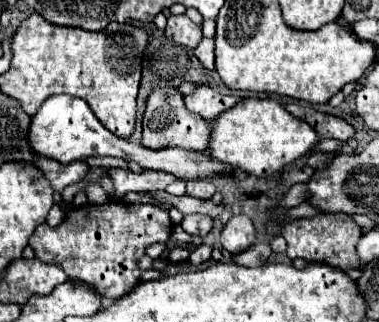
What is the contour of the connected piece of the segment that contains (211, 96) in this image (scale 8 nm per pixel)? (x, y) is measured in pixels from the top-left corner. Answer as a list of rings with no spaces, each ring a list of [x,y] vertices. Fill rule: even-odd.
[[[198,85],[190,95],[184,97],[184,105],[192,113],[202,115],[206,121],[212,121],[214,117],[218,117],[226,109],[234,107],[238,101],[240,101],[240,97],[220,95],[220,93],[216,93],[214,89],[210,89],[206,85]]]

